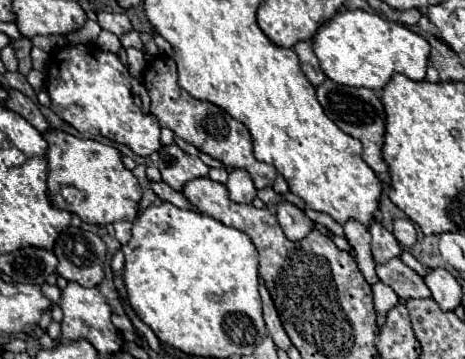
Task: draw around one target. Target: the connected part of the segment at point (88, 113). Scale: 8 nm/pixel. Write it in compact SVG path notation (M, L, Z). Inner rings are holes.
M69 45L55 51L47 91L51 95L51 109L79 133L117 139L117 143L131 147L141 157L161 147L159 121L153 115L143 115L133 103L131 75L115 53L101 51L93 45Z

